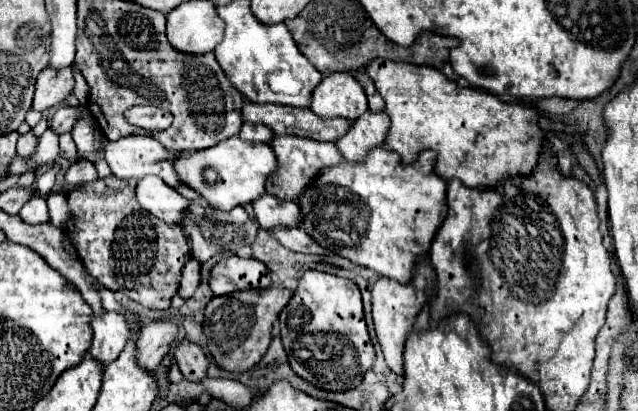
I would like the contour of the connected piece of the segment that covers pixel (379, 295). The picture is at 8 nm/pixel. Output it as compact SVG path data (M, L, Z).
M420 260L416 266L416 276L412 282L408 284L400 284L396 280L388 280L388 278L380 278L374 284L372 290L372 318L374 318L374 328L376 328L376 336L378 342L382 346L386 364L390 366L390 370L398 376L404 374L404 366L402 366L402 358L404 358L404 344L408 334L414 330L414 322L418 312L422 310L422 306L430 300L430 296L434 294L434 270L428 266L428 260Z

